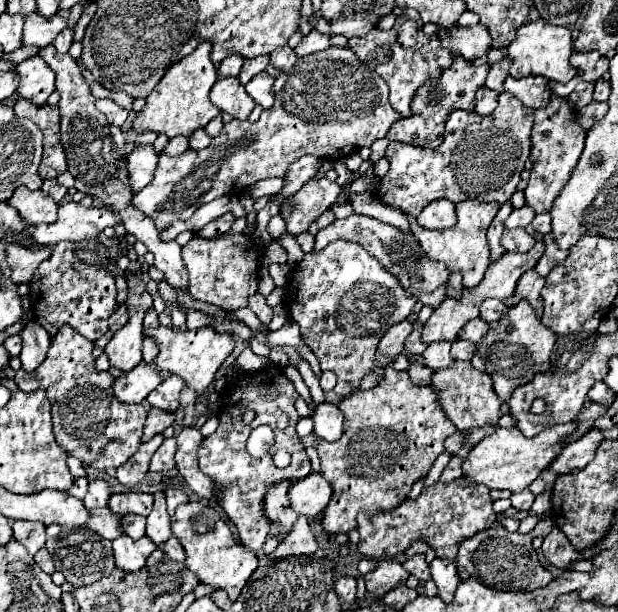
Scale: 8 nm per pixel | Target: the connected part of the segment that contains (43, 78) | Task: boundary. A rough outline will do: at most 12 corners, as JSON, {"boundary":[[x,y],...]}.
{"boundary":[[38,55],[18,63],[18,93],[36,105],[56,89]]}

